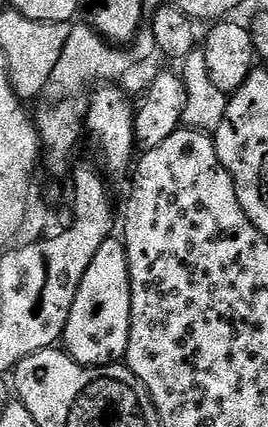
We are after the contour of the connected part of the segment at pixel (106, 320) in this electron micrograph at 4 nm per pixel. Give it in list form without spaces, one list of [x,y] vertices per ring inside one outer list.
[[[110,238],[99,246],[83,282],[79,282],[79,294],[75,294],[75,306],[67,318],[63,348],[76,364],[87,368],[103,368],[106,364],[124,361],[129,331],[131,330],[131,274],[125,241]]]

